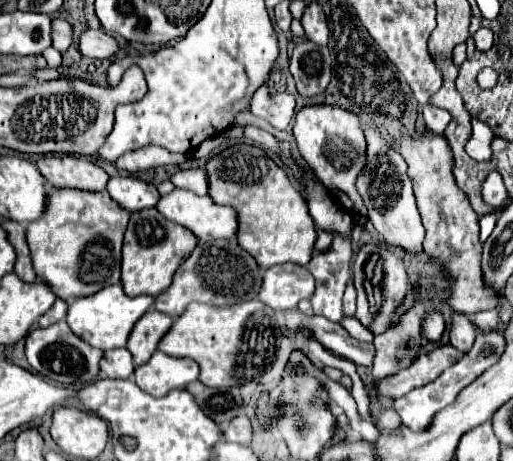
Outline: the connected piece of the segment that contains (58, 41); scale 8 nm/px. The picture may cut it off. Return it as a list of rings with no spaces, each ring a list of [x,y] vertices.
[[[61,17],[51,19],[51,41],[53,41],[53,47],[61,53],[65,53],[73,43],[73,29],[65,19]]]

